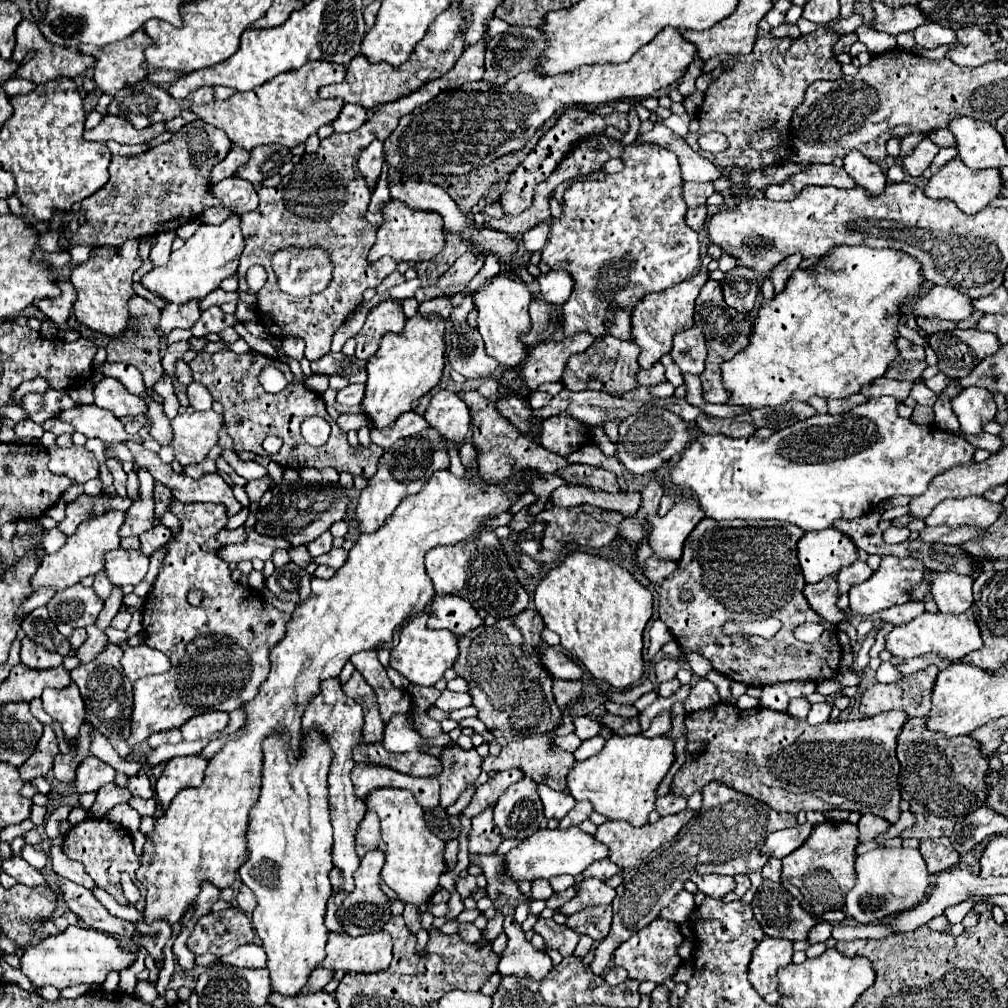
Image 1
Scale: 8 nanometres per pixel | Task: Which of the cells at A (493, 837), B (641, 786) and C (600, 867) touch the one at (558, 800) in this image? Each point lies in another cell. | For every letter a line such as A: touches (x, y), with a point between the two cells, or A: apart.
A: apart
B: touches (573, 797)
C: apart

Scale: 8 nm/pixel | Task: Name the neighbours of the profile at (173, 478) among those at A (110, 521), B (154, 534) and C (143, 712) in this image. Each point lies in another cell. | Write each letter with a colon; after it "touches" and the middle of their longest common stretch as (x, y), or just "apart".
A: apart
B: apart
C: touches (204, 502)

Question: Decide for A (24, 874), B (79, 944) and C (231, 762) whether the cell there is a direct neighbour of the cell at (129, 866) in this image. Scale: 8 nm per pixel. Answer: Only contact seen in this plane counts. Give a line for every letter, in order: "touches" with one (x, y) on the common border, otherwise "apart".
A: apart
B: apart
C: touches (141, 883)

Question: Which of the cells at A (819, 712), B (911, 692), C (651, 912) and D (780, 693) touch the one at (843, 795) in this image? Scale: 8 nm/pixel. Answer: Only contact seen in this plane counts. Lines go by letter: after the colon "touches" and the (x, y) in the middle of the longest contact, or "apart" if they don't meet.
A: touches (815, 724)
B: touches (889, 710)
C: touches (748, 795)
D: touches (772, 709)

